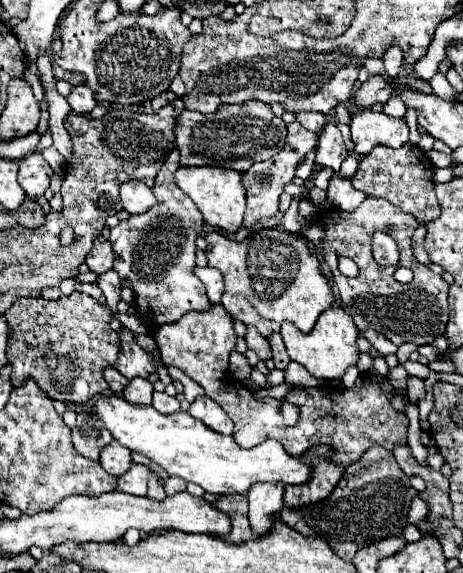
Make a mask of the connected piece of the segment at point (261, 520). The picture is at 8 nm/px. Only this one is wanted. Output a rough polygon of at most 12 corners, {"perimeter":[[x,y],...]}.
{"perimeter":[[259,483],[247,493],[249,525],[271,531],[283,509],[283,485]]}

